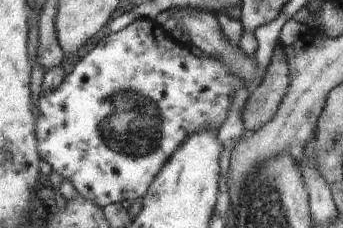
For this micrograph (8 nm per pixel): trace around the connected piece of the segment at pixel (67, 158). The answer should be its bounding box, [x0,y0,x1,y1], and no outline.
[38,17,246,206]

